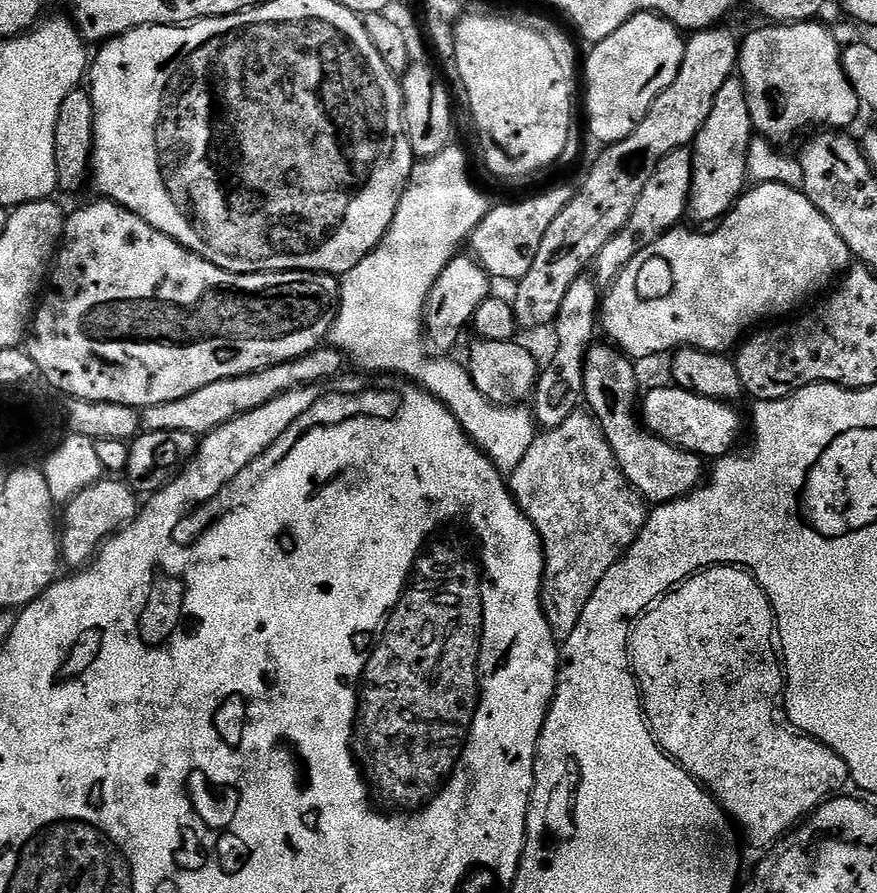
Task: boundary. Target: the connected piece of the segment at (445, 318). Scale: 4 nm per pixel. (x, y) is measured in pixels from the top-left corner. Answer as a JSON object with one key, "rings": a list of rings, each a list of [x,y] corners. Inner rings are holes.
{"rings":[[[468,254],[453,256],[446,270],[438,274],[424,307],[426,340],[437,353],[451,353],[448,351],[459,342],[464,327],[467,329],[471,325],[472,315],[478,310],[478,306],[482,306],[482,302],[489,299],[488,284],[490,285],[488,273],[475,258]]]}

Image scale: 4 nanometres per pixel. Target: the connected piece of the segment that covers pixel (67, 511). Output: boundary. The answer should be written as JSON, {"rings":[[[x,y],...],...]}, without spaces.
{"rings":[[[101,478],[93,482],[92,485],[82,489],[72,500],[63,505],[64,520],[62,516],[62,527],[58,532],[58,543],[60,546],[60,559],[65,565],[69,564],[69,569],[79,570],[89,563],[100,551],[101,544],[109,536],[115,534],[128,525],[129,522],[136,519],[138,511],[137,493],[131,490],[127,483],[120,478]]]}

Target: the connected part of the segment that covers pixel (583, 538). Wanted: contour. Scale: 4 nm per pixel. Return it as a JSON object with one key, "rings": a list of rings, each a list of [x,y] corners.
{"rings":[[[580,410],[560,426],[536,435],[518,470],[510,473],[510,491],[540,536],[544,547],[540,601],[557,641],[566,641],[606,570],[636,541],[649,509],[622,474],[600,425]]]}

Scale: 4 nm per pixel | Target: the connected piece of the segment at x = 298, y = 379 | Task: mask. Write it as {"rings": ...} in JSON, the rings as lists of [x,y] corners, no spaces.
{"rings":[[[317,346],[313,352],[294,358],[290,362],[282,362],[278,366],[266,366],[266,370],[258,370],[254,374],[242,374],[238,378],[222,378],[222,382],[210,382],[210,386],[202,386],[202,390],[194,390],[194,394],[186,394],[186,398],[145,408],[140,412],[140,422],[144,432],[188,431],[197,438],[203,438],[218,426],[250,410],[258,410],[258,406],[264,406],[266,402],[290,390],[339,377],[345,371],[344,364],[346,365],[345,357],[335,348]]]}

